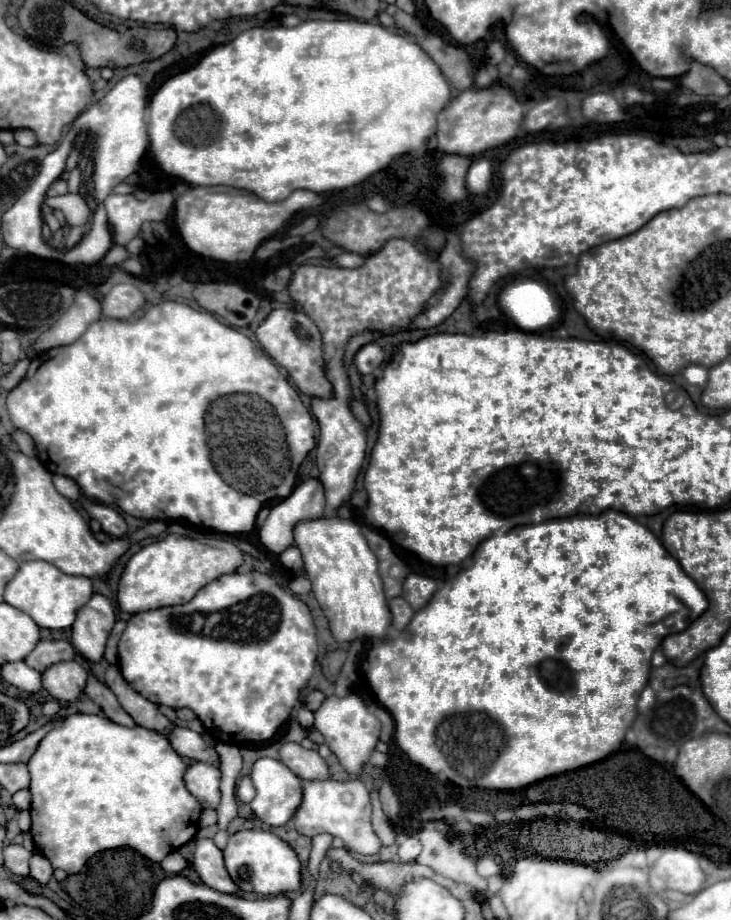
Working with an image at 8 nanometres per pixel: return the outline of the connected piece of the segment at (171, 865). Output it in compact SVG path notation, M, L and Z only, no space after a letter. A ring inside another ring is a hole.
M175 851L175 853L167 855L167 859L161 861L161 867L163 867L167 873L179 873L179 871L183 871L183 869L187 867L187 863L185 863L185 859Z

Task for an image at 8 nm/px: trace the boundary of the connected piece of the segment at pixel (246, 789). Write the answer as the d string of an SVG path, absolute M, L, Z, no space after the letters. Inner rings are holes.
M243 777L239 787L237 787L237 797L243 801L243 803L249 803L253 797L255 797L255 787L251 783L249 777Z

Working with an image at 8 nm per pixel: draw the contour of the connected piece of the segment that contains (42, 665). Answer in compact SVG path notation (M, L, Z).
M39 641L39 645L31 651L31 655L25 659L29 667L43 673L47 667L61 663L61 661L73 661L75 649L69 641Z

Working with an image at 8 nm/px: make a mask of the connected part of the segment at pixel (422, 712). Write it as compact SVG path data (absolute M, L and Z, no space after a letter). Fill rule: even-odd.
M605 511L597 517L573 515L531 527L515 527L509 533L499 533L485 539L473 553L469 567L465 567L451 585L439 589L431 601L415 613L405 631L401 631L395 639L375 645L369 651L363 669L377 699L395 721L397 745L413 763L421 765L429 773L443 773L459 787L513 791L535 781L597 763L617 751L637 715L637 701L647 685L653 653L661 647L667 635L685 631L705 611L707 597L703 591L693 583L691 577L685 575L679 563L675 563L675 559L647 527L639 525L621 511Z

